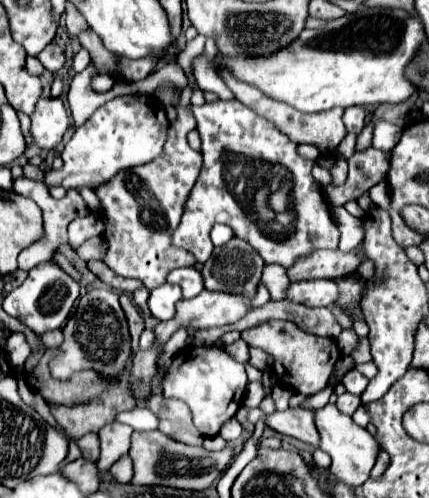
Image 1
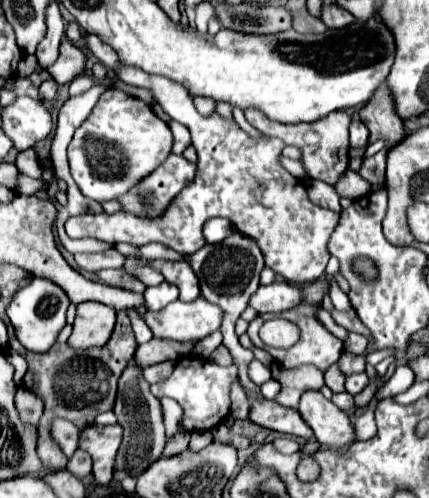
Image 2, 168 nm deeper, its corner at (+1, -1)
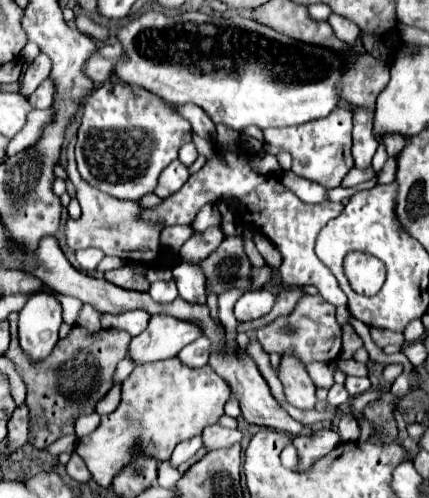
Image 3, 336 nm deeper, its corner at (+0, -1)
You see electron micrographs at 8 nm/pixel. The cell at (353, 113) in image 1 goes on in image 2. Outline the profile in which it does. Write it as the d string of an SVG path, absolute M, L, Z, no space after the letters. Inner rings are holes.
M361 120L351 122L351 148L367 148L369 130Z

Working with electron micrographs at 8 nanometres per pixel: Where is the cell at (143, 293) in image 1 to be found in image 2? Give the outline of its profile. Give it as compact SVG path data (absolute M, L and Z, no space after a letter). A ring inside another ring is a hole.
M129 364L123 376L119 378L119 392L113 408L117 422L123 426L123 442L117 452L115 460L115 472L113 478L121 482L127 476L137 478L143 470L147 470L153 462L157 462L165 448L165 428L163 428L163 414L159 400L151 394L149 382L143 378L141 368L135 364Z

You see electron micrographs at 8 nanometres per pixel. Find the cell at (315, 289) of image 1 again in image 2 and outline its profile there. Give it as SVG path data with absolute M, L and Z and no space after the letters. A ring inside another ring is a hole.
M277 280L273 284L267 286L259 286L259 290L249 298L251 308L257 310L257 314L265 314L265 312L283 312L283 310L291 310L291 306L301 304L301 290L297 286L291 286L289 282Z

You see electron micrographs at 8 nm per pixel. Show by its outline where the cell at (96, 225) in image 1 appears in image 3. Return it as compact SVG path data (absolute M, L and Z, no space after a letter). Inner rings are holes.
M244 148L240 150L216 150L214 156L188 178L188 182L182 186L180 192L168 196L162 204L154 208L146 208L146 212L140 214L144 222L152 222L158 226L190 226L200 212L204 204L216 204L220 200L234 200L242 222L246 226L254 226L260 230L282 254L282 266L278 268L280 280L288 288L300 288L300 286L316 286L320 290L320 296L334 304L334 306L346 306L346 294L340 290L338 280L334 274L320 262L320 258L314 252L314 242L318 232L342 212L342 204L326 202L320 206L304 204L292 190L288 190L278 176L264 176L252 170L250 166L250 152Z

